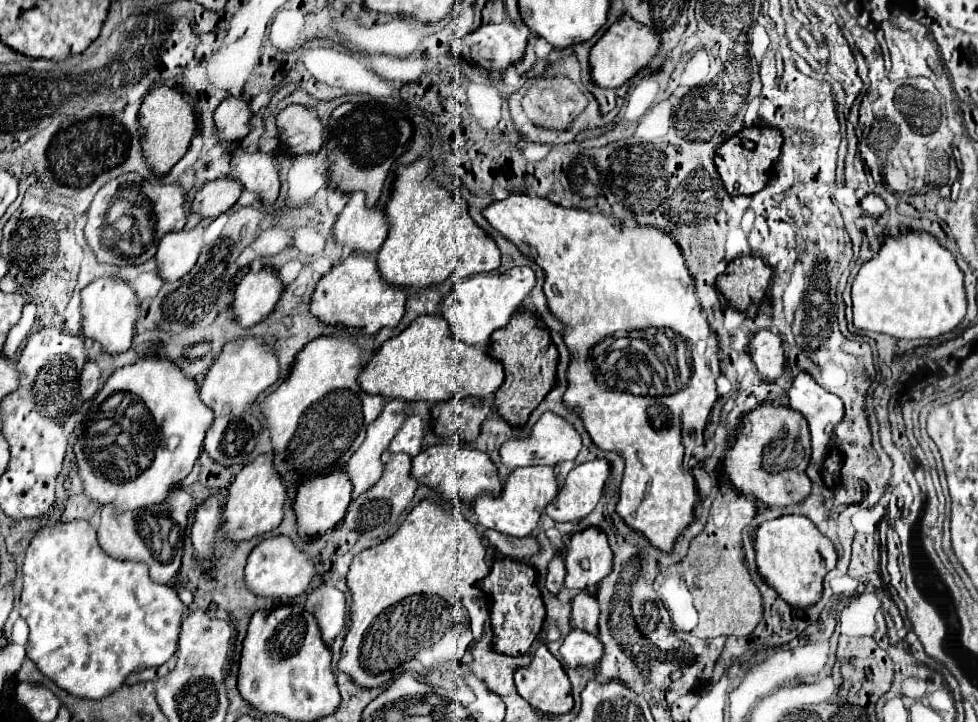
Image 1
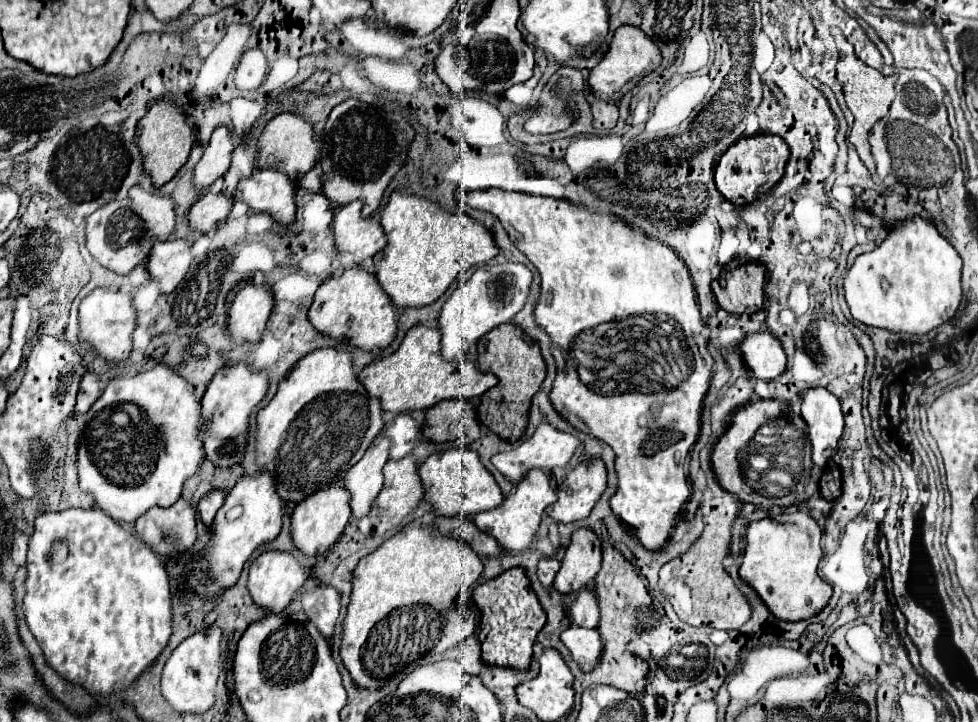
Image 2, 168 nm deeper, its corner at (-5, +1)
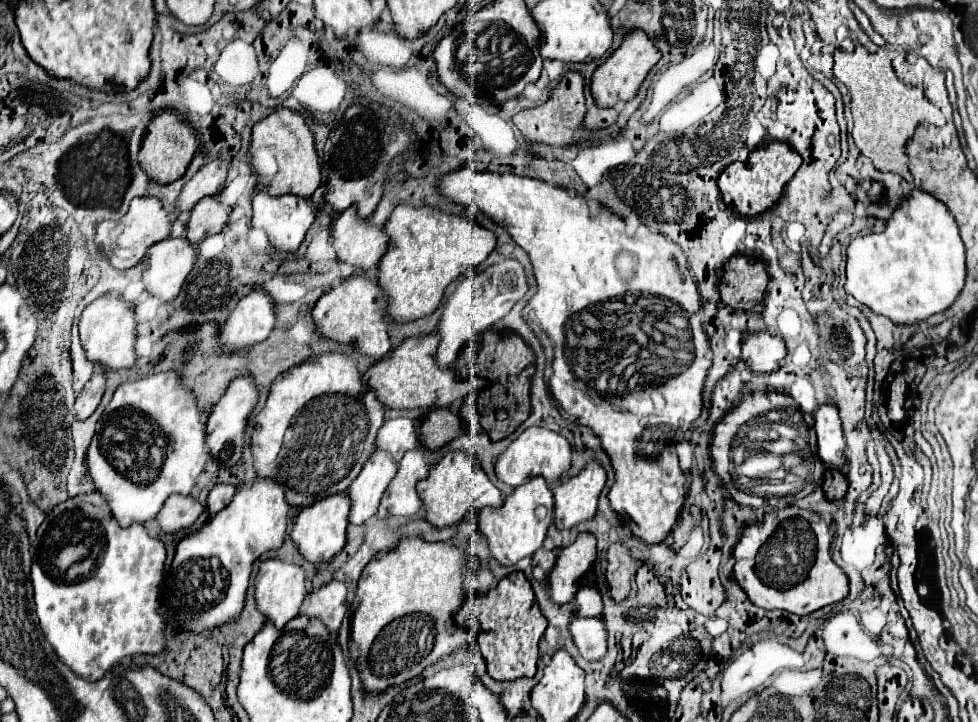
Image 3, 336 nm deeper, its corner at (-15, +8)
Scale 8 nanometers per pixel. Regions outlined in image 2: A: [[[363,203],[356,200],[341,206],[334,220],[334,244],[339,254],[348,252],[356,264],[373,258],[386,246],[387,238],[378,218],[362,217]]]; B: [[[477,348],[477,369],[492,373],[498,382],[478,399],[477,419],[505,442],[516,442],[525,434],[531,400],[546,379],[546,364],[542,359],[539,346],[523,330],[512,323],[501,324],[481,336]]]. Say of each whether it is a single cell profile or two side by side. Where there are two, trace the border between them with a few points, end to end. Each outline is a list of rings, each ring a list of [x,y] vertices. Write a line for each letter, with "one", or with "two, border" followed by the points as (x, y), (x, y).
A: one
B: one

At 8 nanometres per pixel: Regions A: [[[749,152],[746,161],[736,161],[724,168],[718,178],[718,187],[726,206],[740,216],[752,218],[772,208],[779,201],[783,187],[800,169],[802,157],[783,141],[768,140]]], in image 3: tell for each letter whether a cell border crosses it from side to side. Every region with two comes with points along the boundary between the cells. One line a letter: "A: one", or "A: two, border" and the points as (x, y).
A: one

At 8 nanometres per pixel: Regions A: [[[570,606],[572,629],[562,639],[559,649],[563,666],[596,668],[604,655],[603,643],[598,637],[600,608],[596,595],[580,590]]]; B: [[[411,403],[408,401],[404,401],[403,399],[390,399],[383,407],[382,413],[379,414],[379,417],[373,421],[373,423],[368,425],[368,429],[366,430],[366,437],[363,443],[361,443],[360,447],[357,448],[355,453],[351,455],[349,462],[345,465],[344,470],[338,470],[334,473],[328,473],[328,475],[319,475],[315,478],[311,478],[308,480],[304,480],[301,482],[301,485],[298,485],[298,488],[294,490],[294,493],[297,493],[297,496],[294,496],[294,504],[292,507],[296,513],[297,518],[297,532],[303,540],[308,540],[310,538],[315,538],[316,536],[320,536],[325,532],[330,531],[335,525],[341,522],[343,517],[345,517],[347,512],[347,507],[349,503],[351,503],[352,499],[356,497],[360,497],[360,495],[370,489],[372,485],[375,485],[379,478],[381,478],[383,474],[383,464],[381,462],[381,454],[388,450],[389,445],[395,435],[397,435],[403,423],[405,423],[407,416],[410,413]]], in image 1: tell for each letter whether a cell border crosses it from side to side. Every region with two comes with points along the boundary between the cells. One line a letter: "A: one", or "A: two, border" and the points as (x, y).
A: two, border (572, 628), (581, 628), (597, 635)
B: two, border (343, 471), (351, 483), (352, 498)

